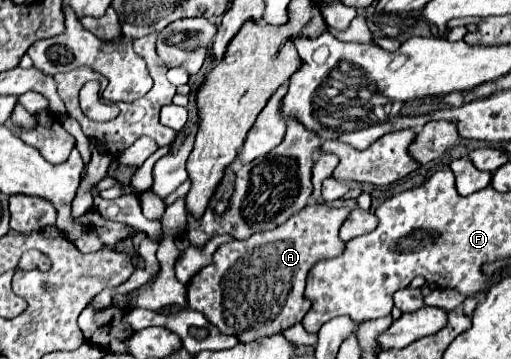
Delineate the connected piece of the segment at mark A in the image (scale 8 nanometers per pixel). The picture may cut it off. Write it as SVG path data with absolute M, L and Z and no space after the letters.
M313 203L273 231L255 233L245 241L219 245L213 261L187 283L189 309L201 311L221 333L231 333L239 337L241 343L283 333L293 327L311 309L311 303L303 295L311 267L319 261L339 257L345 251L339 239L339 229L347 213L347 207L335 209Z

